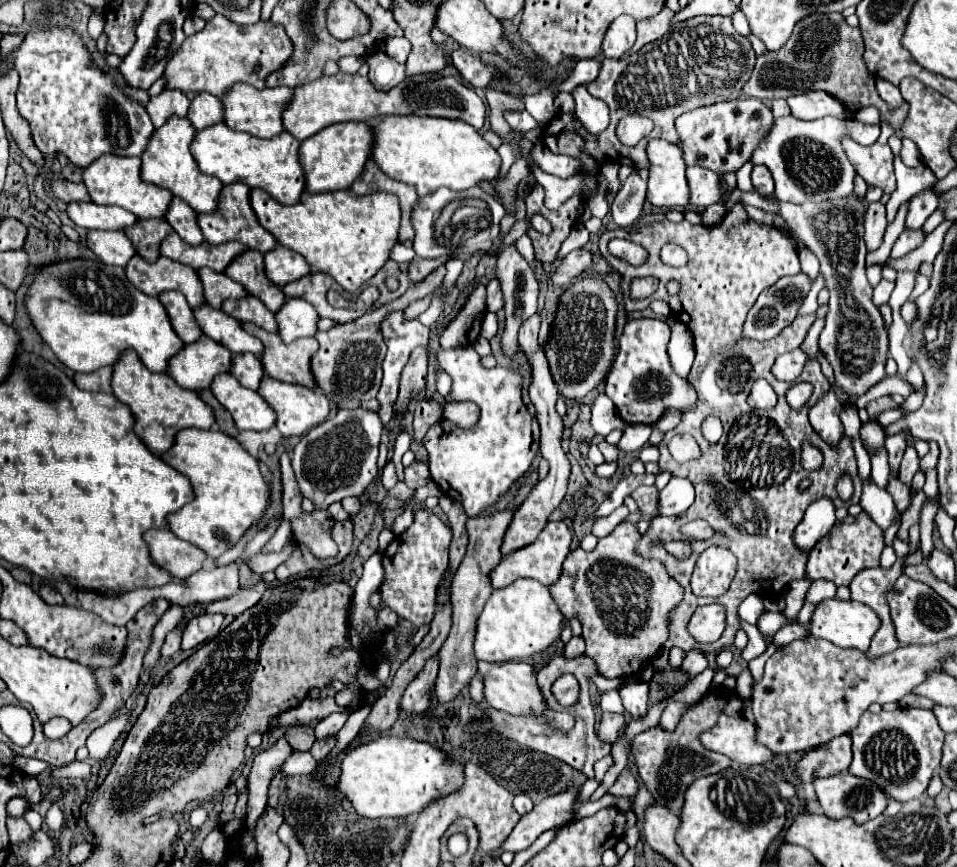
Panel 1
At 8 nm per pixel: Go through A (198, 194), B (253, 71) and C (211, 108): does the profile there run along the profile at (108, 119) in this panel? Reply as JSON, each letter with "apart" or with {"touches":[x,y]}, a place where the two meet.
{"A":{"touches":[148,143]},"B":"apart","C":"apart"}

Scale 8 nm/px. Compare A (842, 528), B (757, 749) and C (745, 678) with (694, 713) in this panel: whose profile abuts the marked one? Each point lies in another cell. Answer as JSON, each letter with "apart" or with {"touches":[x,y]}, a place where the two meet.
{"A":"apart","B":{"touches":[713,727]},"C":{"touches":[738,695]}}

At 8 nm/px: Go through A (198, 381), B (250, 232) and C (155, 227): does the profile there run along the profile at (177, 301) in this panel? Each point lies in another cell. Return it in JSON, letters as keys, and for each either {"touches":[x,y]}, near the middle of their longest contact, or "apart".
{"A":{"touches":[195,341]},"B":"apart","C":"apart"}

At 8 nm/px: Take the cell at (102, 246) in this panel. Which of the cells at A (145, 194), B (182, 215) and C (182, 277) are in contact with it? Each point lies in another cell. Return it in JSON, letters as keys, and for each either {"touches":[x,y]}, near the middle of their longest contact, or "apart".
{"A":"apart","B":"apart","C":{"touches":[130,260]}}

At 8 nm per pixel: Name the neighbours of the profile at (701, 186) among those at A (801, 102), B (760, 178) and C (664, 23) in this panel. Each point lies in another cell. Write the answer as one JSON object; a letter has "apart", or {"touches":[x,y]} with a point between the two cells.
{"A":"apart","B":"apart","C":"apart"}

